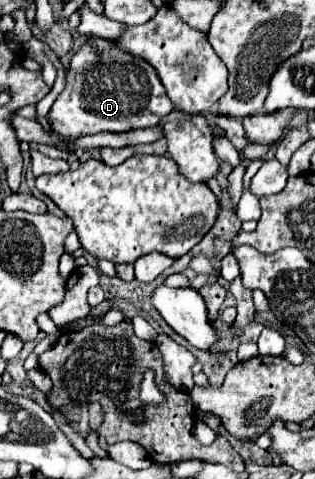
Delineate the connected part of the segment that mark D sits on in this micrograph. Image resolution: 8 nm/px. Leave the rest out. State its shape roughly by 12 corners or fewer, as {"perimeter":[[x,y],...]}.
{"perimeter":[[107,40],[71,58],[49,110],[63,138],[159,124],[157,72]]}

